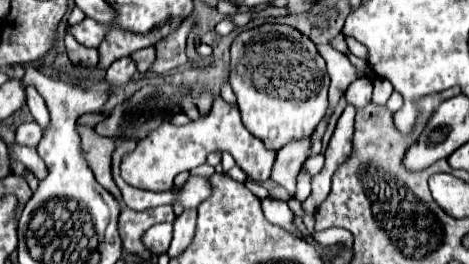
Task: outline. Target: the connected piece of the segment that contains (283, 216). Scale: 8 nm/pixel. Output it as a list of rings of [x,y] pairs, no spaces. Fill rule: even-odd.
[[[263,199],[263,201],[261,201],[261,207],[263,207],[263,215],[265,215],[265,219],[267,219],[269,223],[279,225],[279,227],[291,231],[293,235],[305,239],[305,235],[301,235],[301,231],[299,231],[297,225],[293,223],[295,215],[293,215],[293,211],[287,207],[287,201],[279,201],[279,199]]]

